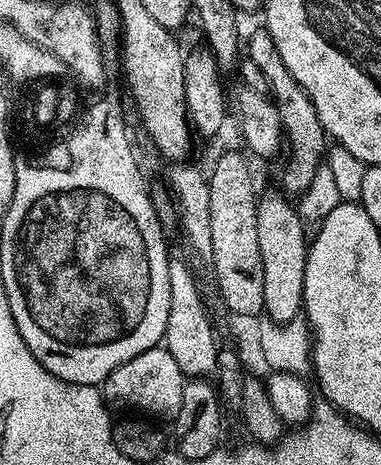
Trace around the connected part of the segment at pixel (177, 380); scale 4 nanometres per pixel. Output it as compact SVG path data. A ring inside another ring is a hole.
M158 346L151 350L143 350L143 354L135 354L135 358L131 358L131 362L123 362L123 366L119 366L116 372L106 378L103 395L106 405L112 406L114 409L116 409L115 407L130 408L133 411L130 413L144 414L149 418L157 418L153 416L175 418L179 414L179 406L183 406L183 390L186 379L185 373L179 370L175 358L171 358L171 354L167 354L165 347Z

